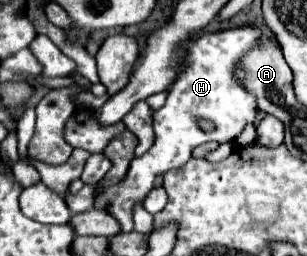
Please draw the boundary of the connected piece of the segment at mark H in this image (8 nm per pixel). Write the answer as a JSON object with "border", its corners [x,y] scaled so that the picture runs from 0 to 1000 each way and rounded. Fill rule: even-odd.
{"border":[[[860,94],[775,102],[775,109],[710,117],[710,125],[664,125],[638,148],[586,172],[586,195],[599,211],[593,250],[586,250],[593,281],[541,344],[541,359],[547,359],[541,406],[502,438],[502,516],[508,516],[502,570],[463,617],[430,625],[404,711],[352,734],[313,781],[313,813],[358,828],[391,867],[397,906],[436,898],[430,813],[456,781],[469,781],[469,766],[489,750],[495,711],[515,680],[534,680],[560,656],[599,648],[619,625],[625,578],[638,578],[664,555],[684,555],[684,547],[704,547],[723,563],[762,555],[788,523],[801,484],[834,477],[840,414],[834,414],[827,367],[808,359],[788,336],[788,320],[762,297],[762,266],[788,234],[788,219],[853,156],[873,156],[879,172],[912,180],[906,156],[893,156],[893,125],[879,125]],[[645,461],[697,469],[704,508],[658,516],[638,484]]]}

